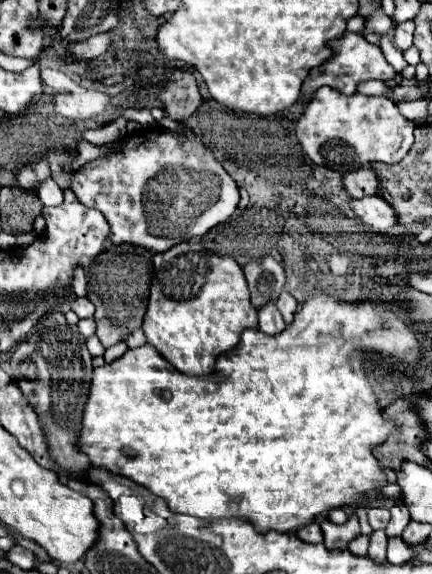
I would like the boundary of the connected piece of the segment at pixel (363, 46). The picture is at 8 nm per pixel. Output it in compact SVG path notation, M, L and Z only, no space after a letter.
M345 32L343 38L335 40L333 42L333 48L335 48L335 56L333 60L329 60L327 64L319 66L319 68L313 68L309 72L309 76L305 78L303 82L303 88L301 92L305 96L311 96L319 86L329 86L341 94L355 94L355 86L359 82L365 82L365 80L391 80L397 76L397 72L393 70L393 66L385 60L383 52L379 46L375 44L369 44L361 34L353 34L353 32Z

